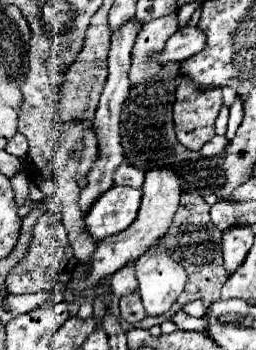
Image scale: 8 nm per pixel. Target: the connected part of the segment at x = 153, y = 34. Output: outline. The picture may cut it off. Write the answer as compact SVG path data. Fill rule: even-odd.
M168 16L162 20L152 20L146 28L140 28L136 44L132 48L132 68L130 68L130 82L142 84L144 78L156 76L164 66L154 62L152 56L164 50L166 40L178 30L176 16Z

